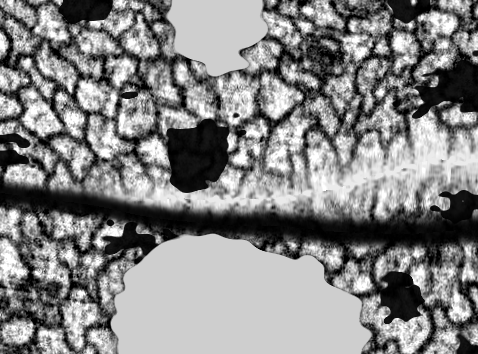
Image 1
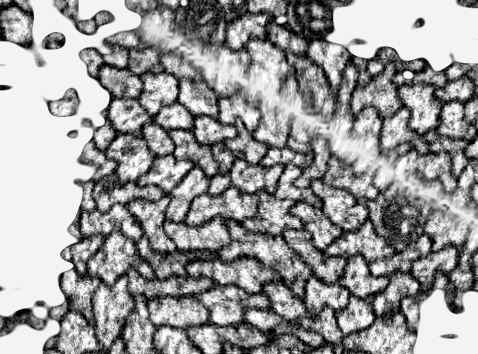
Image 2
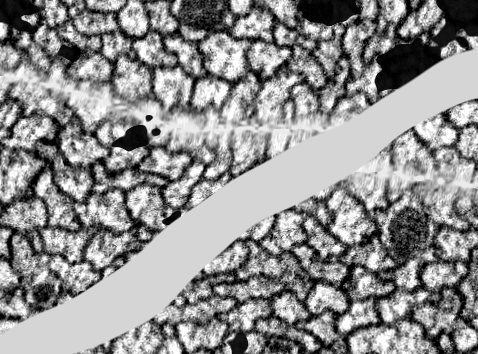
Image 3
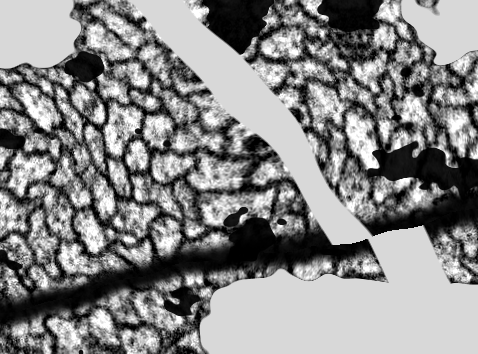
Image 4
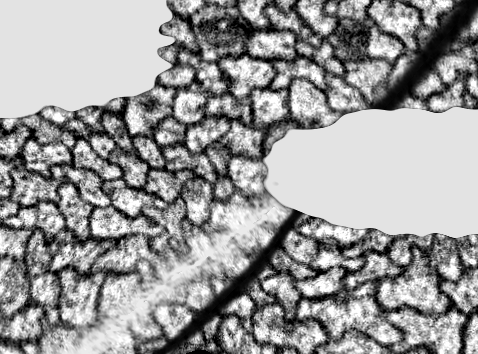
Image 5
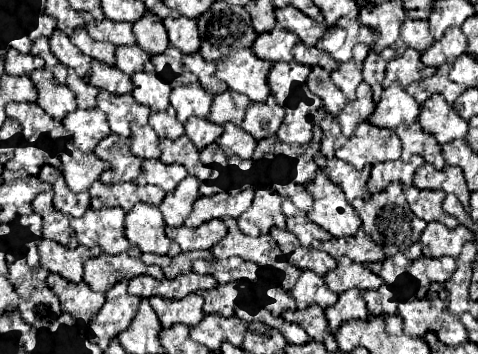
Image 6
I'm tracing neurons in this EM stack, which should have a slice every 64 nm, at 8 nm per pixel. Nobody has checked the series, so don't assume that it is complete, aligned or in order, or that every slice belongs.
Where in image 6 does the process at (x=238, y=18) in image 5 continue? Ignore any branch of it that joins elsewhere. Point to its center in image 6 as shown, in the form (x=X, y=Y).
(x=225, y=29)

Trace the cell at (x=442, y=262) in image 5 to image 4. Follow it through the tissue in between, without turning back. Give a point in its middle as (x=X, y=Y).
(x=465, y=231)

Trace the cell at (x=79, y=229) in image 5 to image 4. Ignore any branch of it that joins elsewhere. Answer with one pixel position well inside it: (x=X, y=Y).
(x=40, y=239)

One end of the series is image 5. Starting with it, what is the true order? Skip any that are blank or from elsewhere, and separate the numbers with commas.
5, 4, 2, 1, 3, 6

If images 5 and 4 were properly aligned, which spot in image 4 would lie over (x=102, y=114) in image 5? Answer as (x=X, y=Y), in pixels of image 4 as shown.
(x=83, y=123)

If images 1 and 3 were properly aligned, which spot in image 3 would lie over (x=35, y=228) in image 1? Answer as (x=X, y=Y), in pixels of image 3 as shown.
(x=27, y=243)

